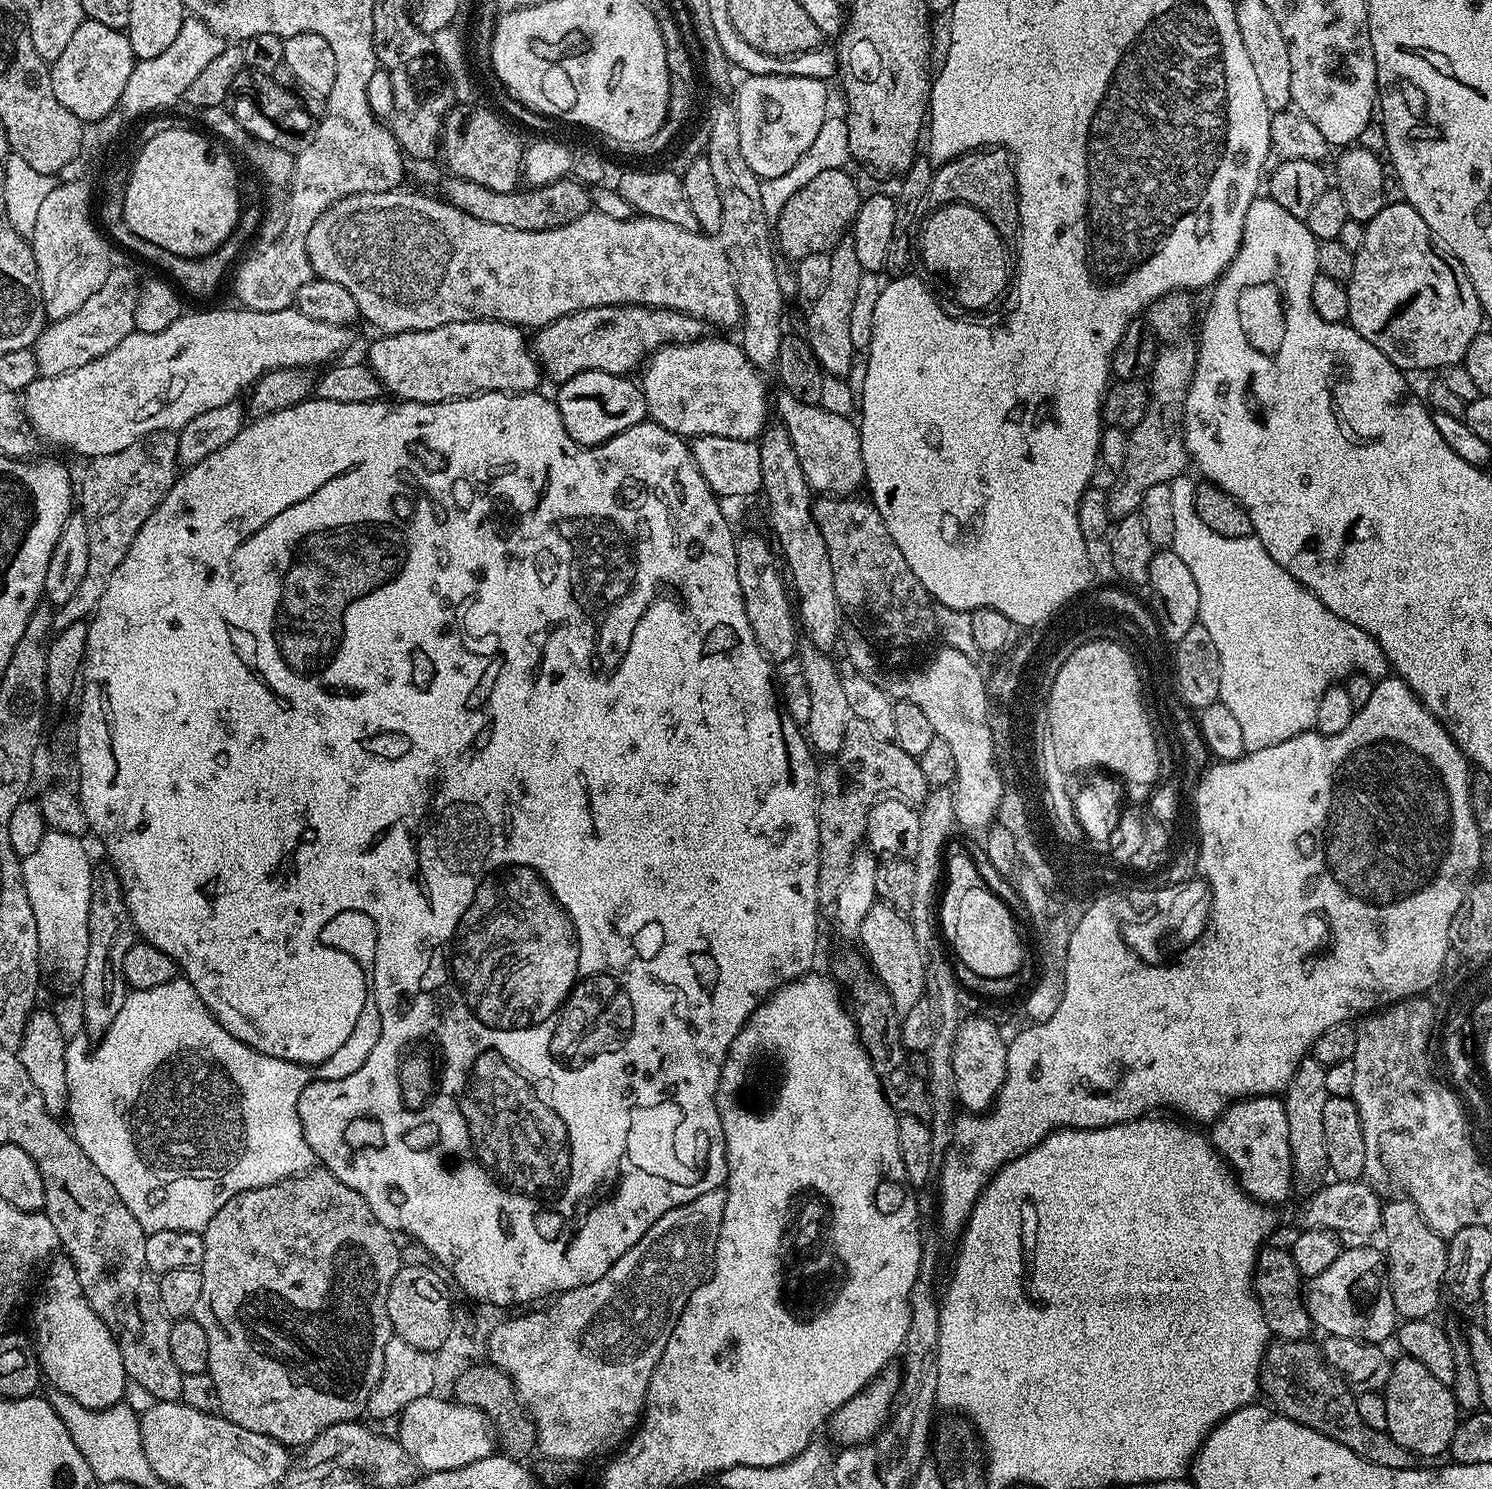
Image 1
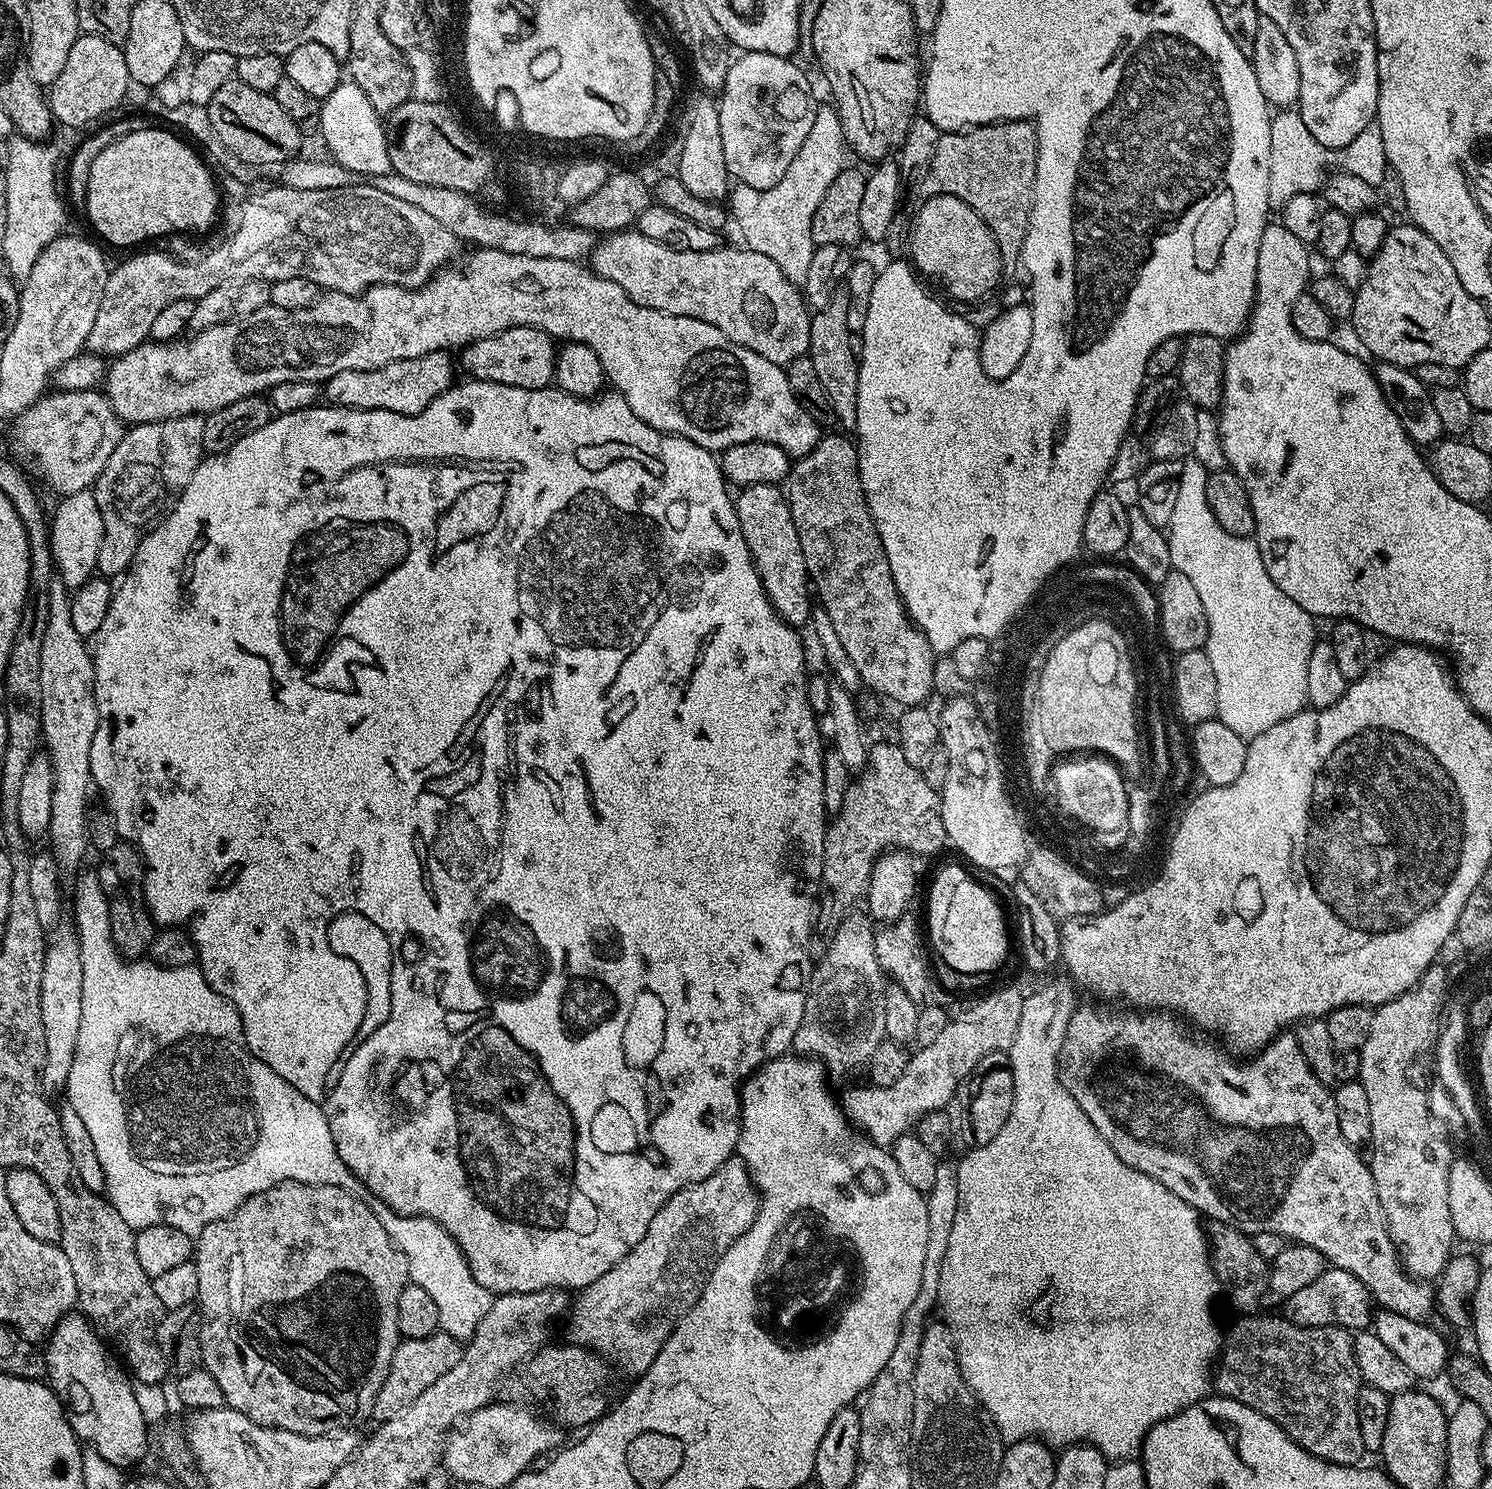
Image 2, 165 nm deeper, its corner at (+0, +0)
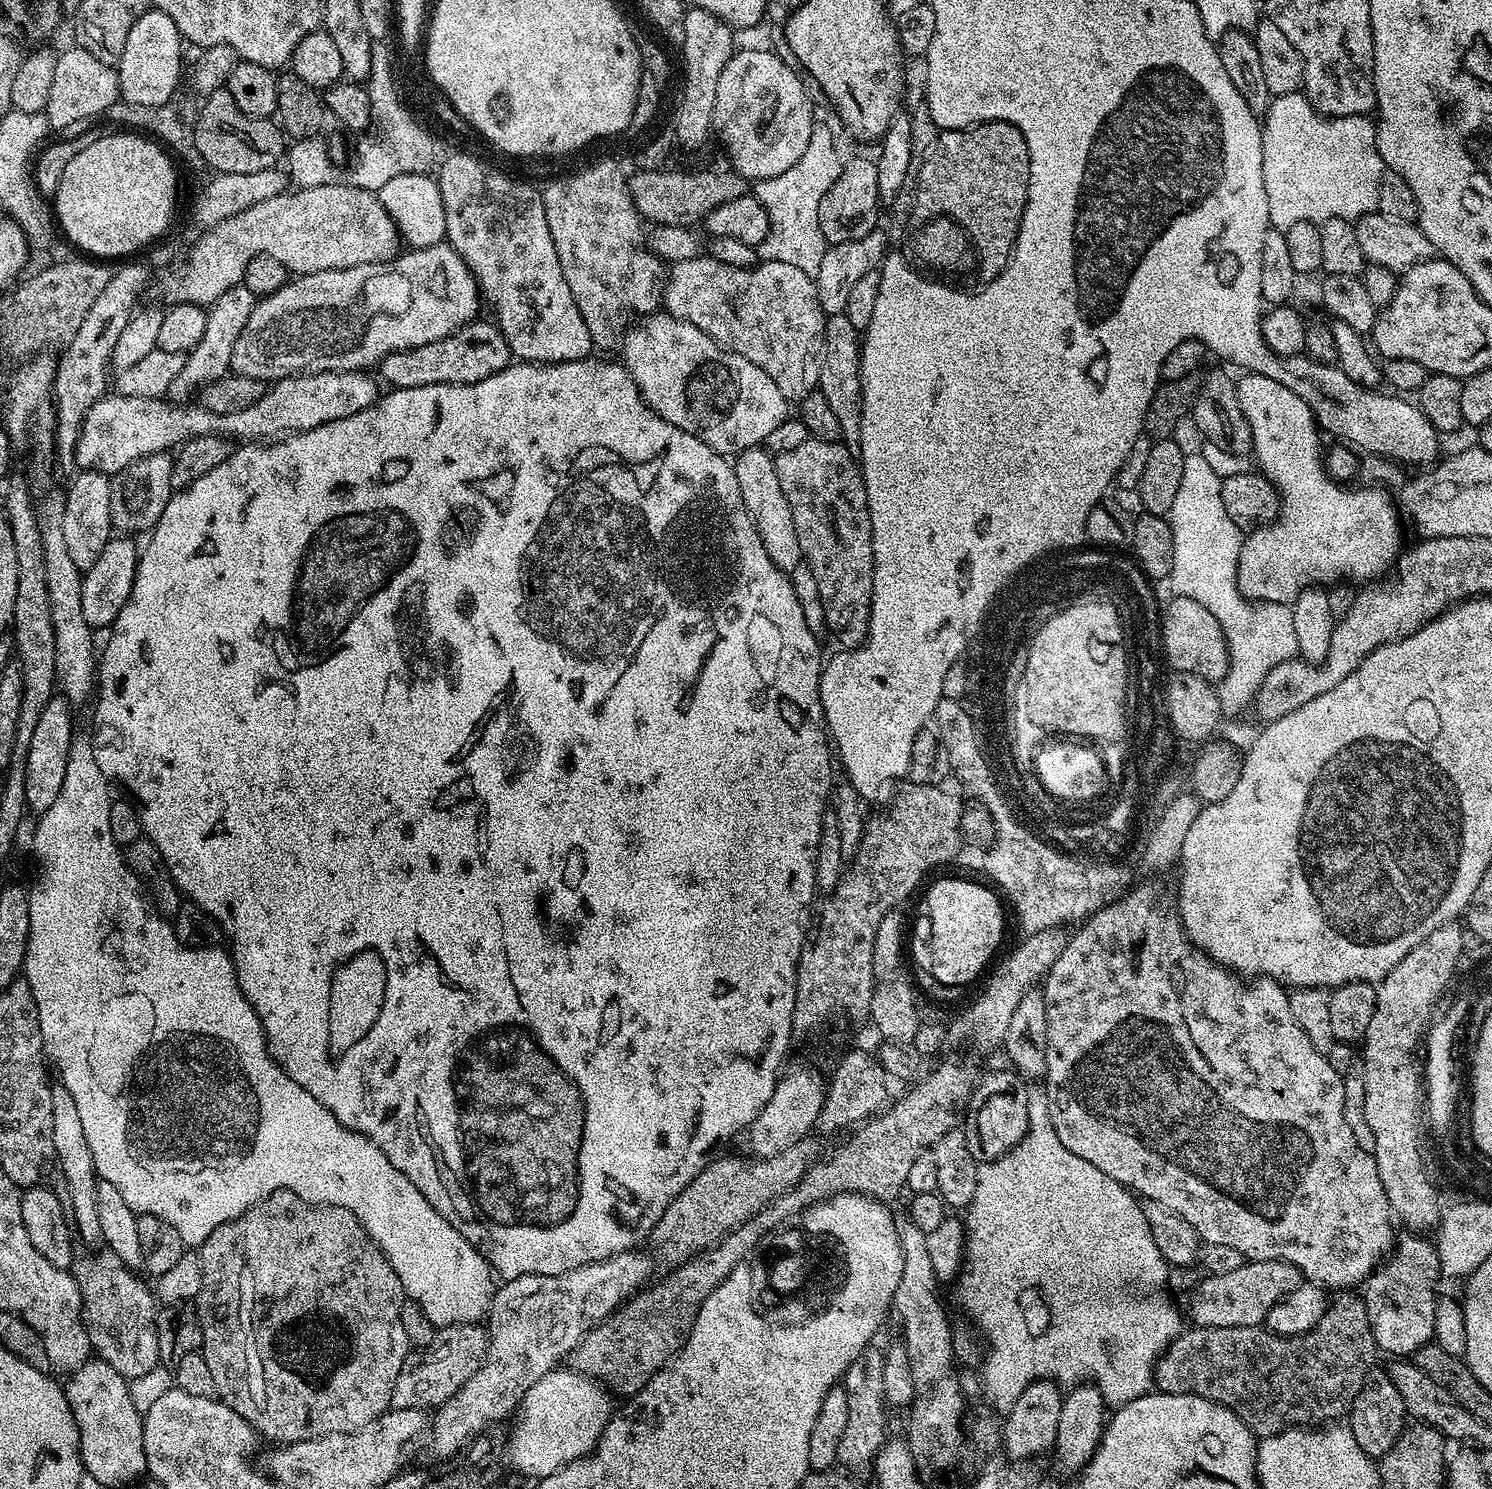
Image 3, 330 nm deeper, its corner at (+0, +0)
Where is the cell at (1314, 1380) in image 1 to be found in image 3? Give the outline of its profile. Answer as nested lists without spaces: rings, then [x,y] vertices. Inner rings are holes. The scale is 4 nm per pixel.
[[[1344,1290],[1331,1297],[1322,1318],[1310,1331],[1297,1336],[1279,1336],[1267,1327],[1218,1326],[1193,1327],[1183,1331],[1160,1357],[1153,1368],[1153,1383],[1164,1393],[1186,1394],[1206,1398],[1226,1406],[1257,1438],[1273,1436],[1284,1428],[1316,1426],[1321,1422],[1336,1422],[1349,1415],[1366,1374],[1377,1363],[1376,1339],[1370,1330],[1370,1318],[1359,1295]]]

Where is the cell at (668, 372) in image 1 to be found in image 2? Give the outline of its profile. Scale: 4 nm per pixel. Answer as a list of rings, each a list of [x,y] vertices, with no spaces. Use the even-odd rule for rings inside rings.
[[[477,247],[473,252],[476,253],[469,258],[468,265],[461,272],[456,268],[452,268],[453,266],[445,267],[437,272],[427,284],[423,284],[422,287],[417,289],[403,288],[397,284],[376,284],[359,294],[328,290],[312,304],[306,305],[305,308],[280,309],[276,305],[268,303],[264,308],[256,310],[254,314],[250,314],[248,317],[230,321],[228,324],[211,325],[208,329],[202,329],[187,338],[177,338],[167,342],[142,343],[134,350],[115,357],[108,364],[108,374],[104,377],[102,391],[114,406],[116,416],[124,421],[125,425],[149,424],[150,422],[169,420],[179,416],[199,416],[209,412],[217,412],[222,410],[222,406],[230,406],[230,402],[238,402],[247,396],[258,396],[267,393],[269,388],[278,386],[278,382],[290,382],[291,380],[327,382],[334,374],[342,374],[342,370],[370,370],[371,368],[381,368],[390,362],[418,358],[422,354],[430,354],[444,349],[459,350],[466,344],[472,344],[475,340],[481,340],[482,338],[490,338],[502,330],[510,330],[514,326],[530,326],[531,328],[540,328],[547,336],[553,337],[557,341],[590,346],[590,350],[594,350],[594,354],[598,354],[598,362],[602,362],[605,381],[620,393],[621,398],[626,402],[626,406],[630,406],[630,410],[634,410],[634,414],[638,414],[638,418],[642,418],[642,422],[654,426],[654,430],[659,432],[668,432],[671,436],[686,438],[690,442],[702,446],[707,452],[720,454],[730,446],[738,446],[742,442],[757,440],[758,442],[774,442],[778,446],[782,446],[782,450],[786,450],[789,456],[799,458],[805,456],[810,450],[814,450],[814,446],[819,442],[822,435],[821,425],[816,424],[814,418],[810,418],[810,414],[806,414],[806,410],[802,410],[799,398],[794,394],[794,390],[790,390],[787,371],[781,365],[762,358],[762,354],[754,354],[754,350],[750,350],[746,346],[738,346],[738,342],[726,338],[726,334],[722,334],[722,330],[710,326],[710,322],[702,322],[698,318],[666,314],[642,306],[638,302],[634,302],[634,298],[630,298],[630,294],[626,294],[626,290],[622,290],[622,286],[618,286],[618,282],[602,278],[591,267],[574,260],[530,258],[526,254],[506,254],[502,250],[482,247]]]

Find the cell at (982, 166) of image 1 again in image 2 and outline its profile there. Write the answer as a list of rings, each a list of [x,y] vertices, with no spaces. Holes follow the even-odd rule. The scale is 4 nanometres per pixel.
[[[997,120],[995,124],[981,124],[958,132],[945,132],[934,146],[934,158],[930,158],[930,170],[918,186],[921,197],[934,195],[954,195],[966,202],[974,213],[986,222],[1001,252],[1001,266],[1005,273],[1021,267],[1024,258],[1024,243],[1030,226],[1032,191],[1036,188],[1036,167],[1038,166],[1038,146],[1036,126],[1030,120]]]

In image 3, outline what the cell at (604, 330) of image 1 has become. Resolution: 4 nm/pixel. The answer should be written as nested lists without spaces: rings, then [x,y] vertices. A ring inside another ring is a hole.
[[[477,318],[438,342],[390,354],[385,360],[380,361],[378,376],[385,385],[388,383],[392,388],[473,384],[498,374],[508,367],[512,359],[512,351],[508,349],[508,338],[500,333],[495,323],[488,321],[487,324],[483,318]]]

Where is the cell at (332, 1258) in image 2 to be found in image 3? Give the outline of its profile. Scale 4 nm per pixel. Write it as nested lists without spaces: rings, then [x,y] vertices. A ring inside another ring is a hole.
[[[280,1188],[271,1192],[262,1202],[250,1206],[238,1218],[218,1226],[210,1238],[198,1249],[202,1258],[202,1290],[198,1290],[194,1301],[194,1311],[200,1320],[204,1343],[202,1351],[206,1367],[214,1378],[216,1396],[224,1401],[230,1410],[237,1412],[261,1437],[264,1436],[276,1446],[297,1444],[300,1440],[317,1440],[323,1436],[333,1436],[339,1432],[358,1432],[370,1426],[383,1412],[392,1407],[394,1382],[406,1362],[410,1345],[406,1330],[402,1330],[400,1315],[406,1299],[404,1287],[394,1274],[394,1266],[382,1254],[382,1250],[368,1237],[368,1232],[358,1222],[350,1210],[329,1204],[311,1204],[298,1194]]]

